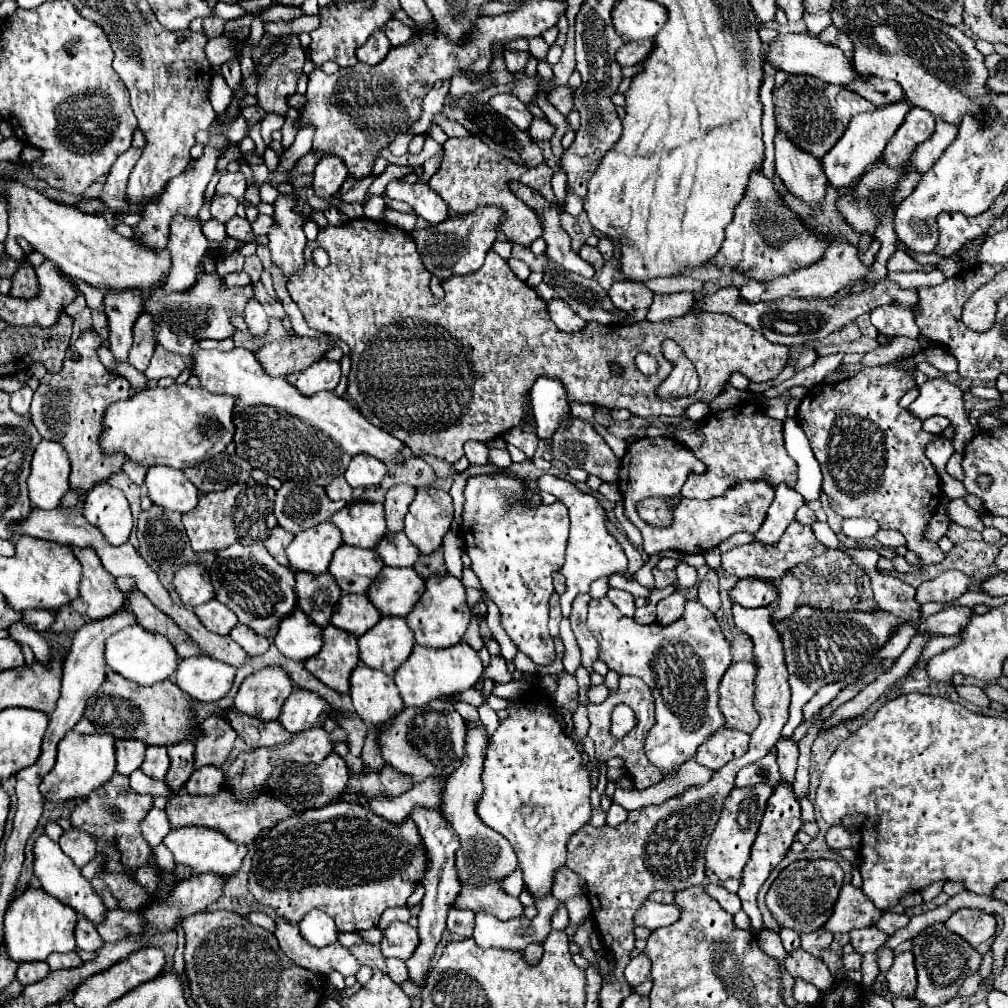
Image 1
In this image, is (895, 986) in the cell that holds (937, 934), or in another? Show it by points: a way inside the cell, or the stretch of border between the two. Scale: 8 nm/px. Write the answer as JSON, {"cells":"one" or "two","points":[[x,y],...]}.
{"cells":"two","points":[[912,950],[915,959],[915,968],[917,971],[917,989],[914,997]]}

